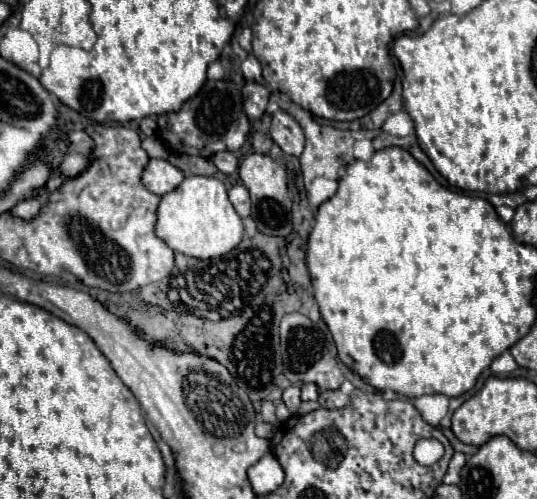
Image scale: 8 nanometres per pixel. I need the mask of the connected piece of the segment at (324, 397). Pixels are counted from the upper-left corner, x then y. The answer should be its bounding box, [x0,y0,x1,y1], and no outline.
[318,389,350,409]

